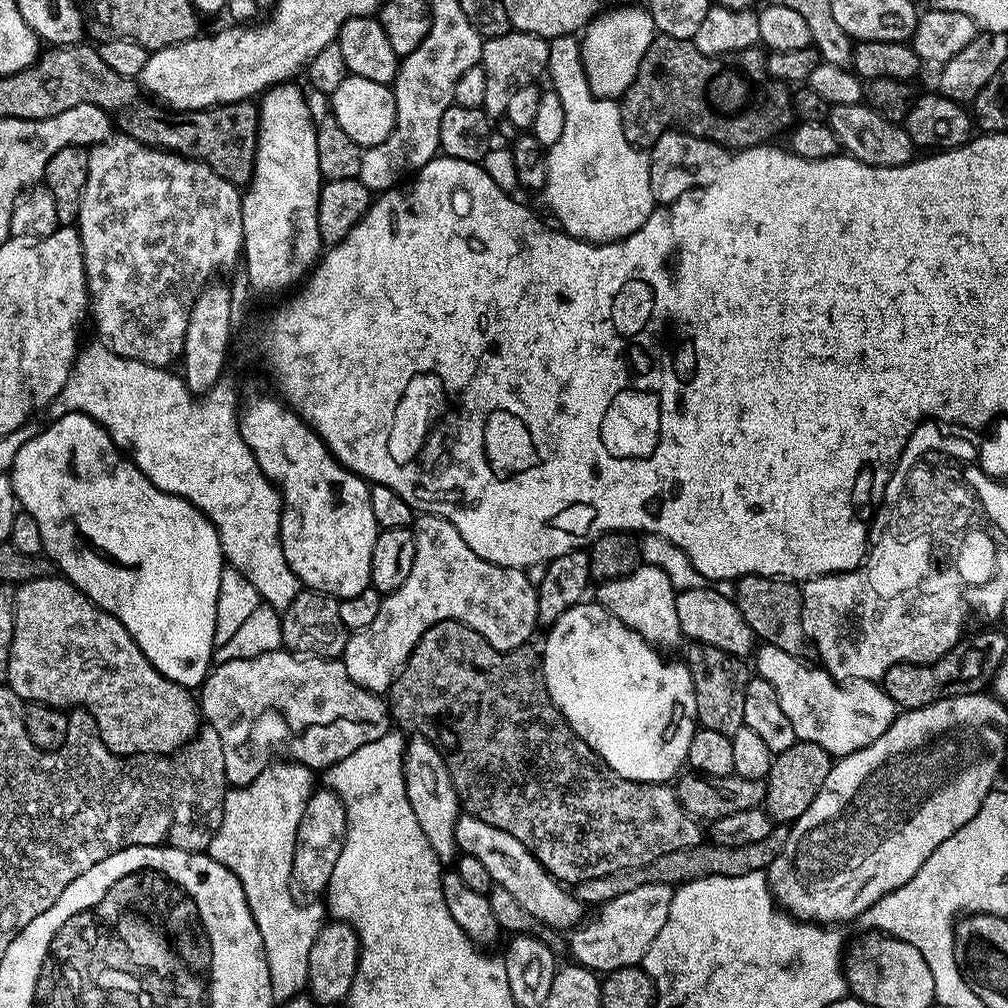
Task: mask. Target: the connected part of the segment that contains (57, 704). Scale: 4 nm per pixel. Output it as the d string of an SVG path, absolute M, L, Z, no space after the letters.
M53 574L44 576L40 580L31 580L19 585L16 590L16 617L14 618L14 642L10 646L10 662L8 663L7 687L14 690L20 699L33 704L46 704L61 710L75 710L84 708L94 718L96 732L100 740L116 756L167 756L177 753L181 748L187 746L196 736L196 731L202 723L202 713L197 697L189 689L183 688L178 682L163 676L151 662L142 654L138 642L122 626L118 618L114 618L106 610L102 610L82 590L78 590L70 581Z

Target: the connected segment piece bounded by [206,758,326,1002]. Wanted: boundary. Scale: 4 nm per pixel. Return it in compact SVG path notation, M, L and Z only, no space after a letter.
M284 758L281 764L269 762L254 778L254 782L232 786L224 793L224 813L222 822L207 848L207 855L212 856L226 870L230 870L242 882L242 890L246 894L246 902L250 906L250 914L254 914L254 922L258 926L258 934L262 934L266 966L270 970L270 990L272 999L283 1002L301 995L308 986L310 970L310 946L314 946L314 938L318 938L318 930L326 922L326 908L320 904L299 904L292 893L292 863L296 849L298 822L302 822L302 810L306 810L306 802L312 797L313 769L305 764Z

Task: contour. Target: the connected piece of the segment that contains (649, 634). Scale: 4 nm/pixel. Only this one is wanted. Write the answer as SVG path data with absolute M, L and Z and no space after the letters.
M641 563L630 574L622 578L603 581L594 596L595 603L603 606L611 616L617 616L631 632L636 632L646 642L657 649L676 648L682 641L678 626L678 606L676 605L677 588L660 568Z

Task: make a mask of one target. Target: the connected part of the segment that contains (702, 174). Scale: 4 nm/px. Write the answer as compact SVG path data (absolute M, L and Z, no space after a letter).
M666 131L656 139L650 149L650 190L657 205L663 206L682 198L691 188L699 188L719 169L728 163L729 153L713 140L703 140L690 132Z

